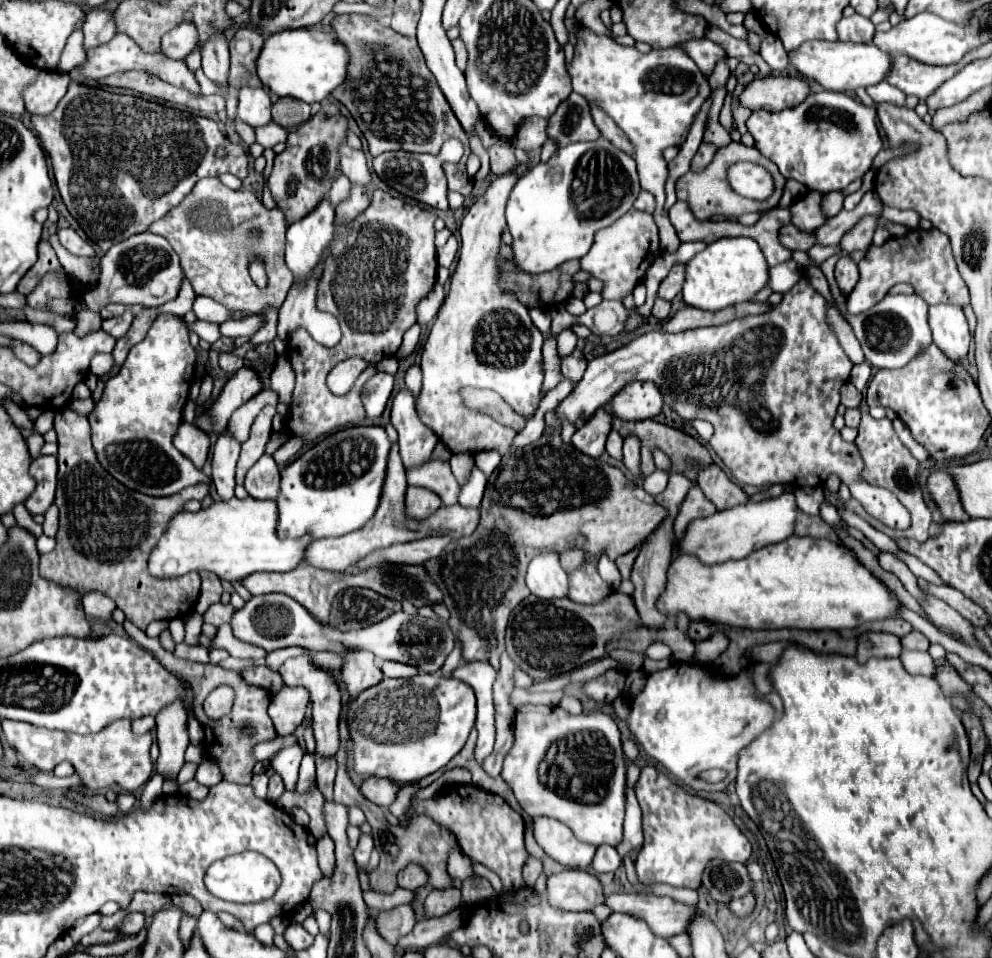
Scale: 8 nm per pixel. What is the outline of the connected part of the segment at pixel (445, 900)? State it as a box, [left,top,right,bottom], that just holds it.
[424,886,460,916]

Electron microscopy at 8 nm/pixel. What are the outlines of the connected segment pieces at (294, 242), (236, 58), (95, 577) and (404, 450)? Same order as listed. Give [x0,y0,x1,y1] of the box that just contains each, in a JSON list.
[[286,200,336,286],[228,28,264,90],[40,406,208,630],[392,390,438,468]]

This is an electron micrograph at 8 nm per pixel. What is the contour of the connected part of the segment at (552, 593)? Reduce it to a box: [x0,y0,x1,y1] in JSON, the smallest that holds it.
[526,552,568,600]

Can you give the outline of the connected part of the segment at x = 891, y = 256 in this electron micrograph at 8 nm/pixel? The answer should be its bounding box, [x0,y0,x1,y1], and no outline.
[846,228,970,314]

